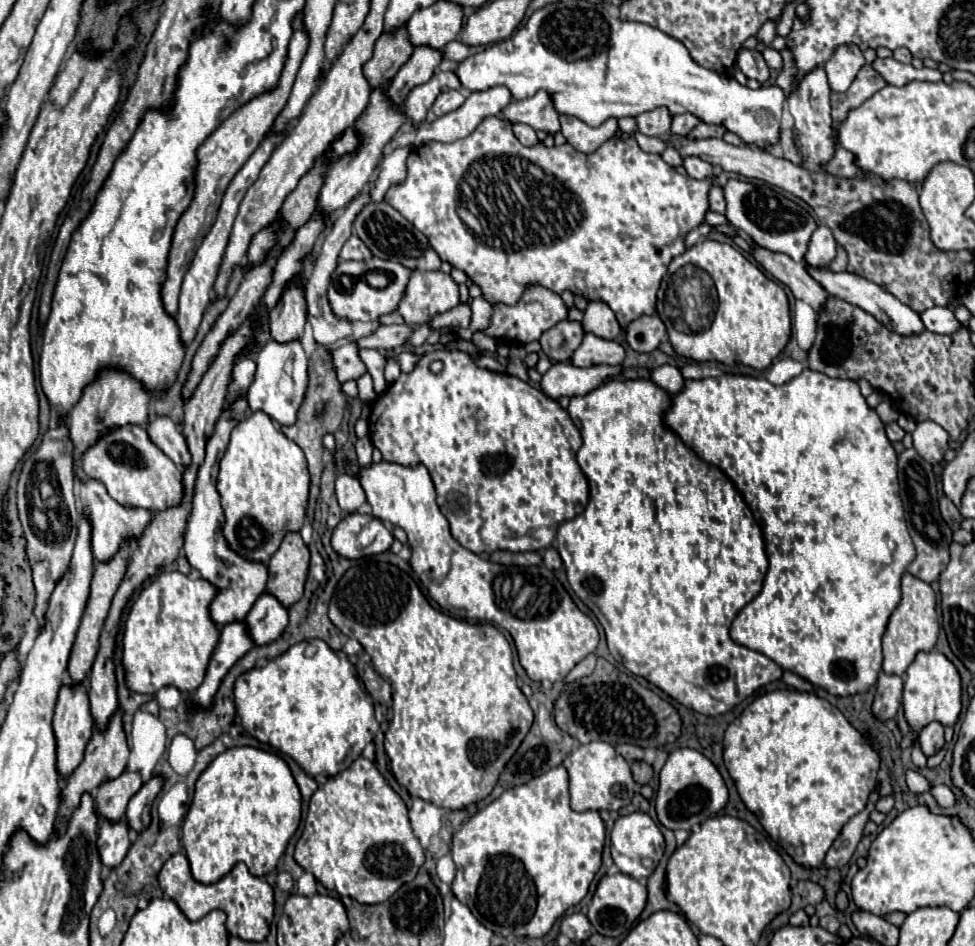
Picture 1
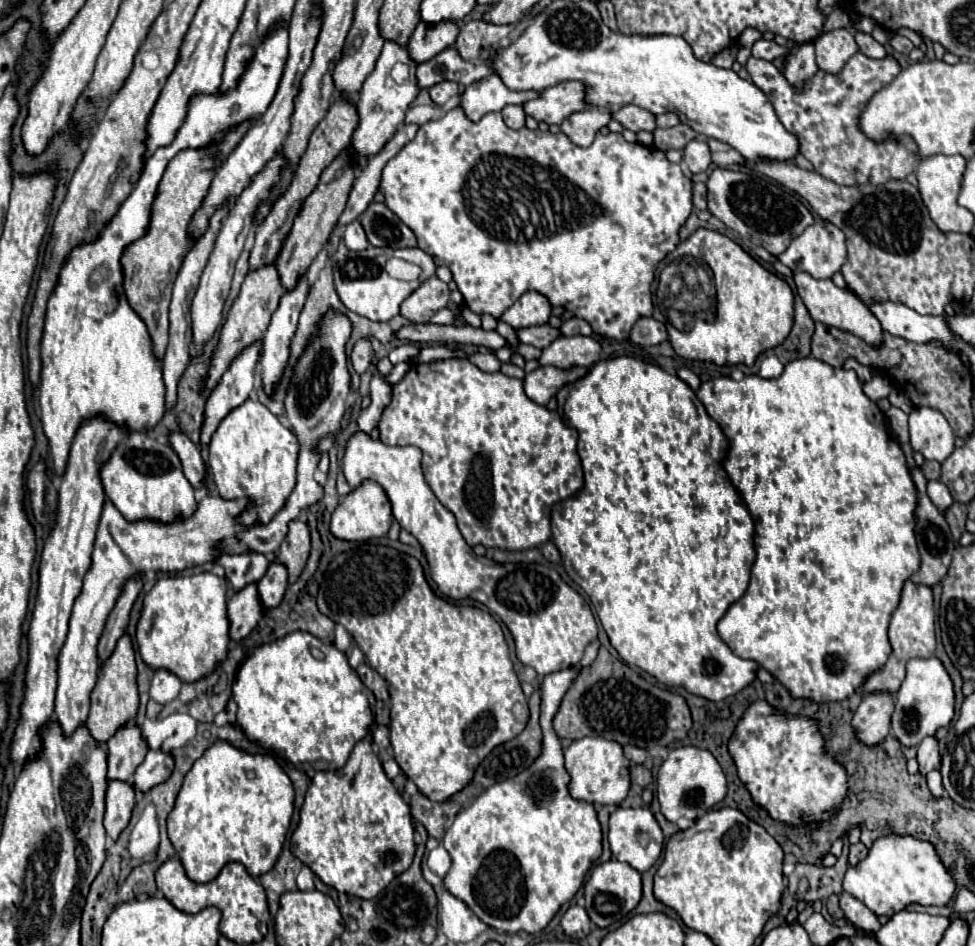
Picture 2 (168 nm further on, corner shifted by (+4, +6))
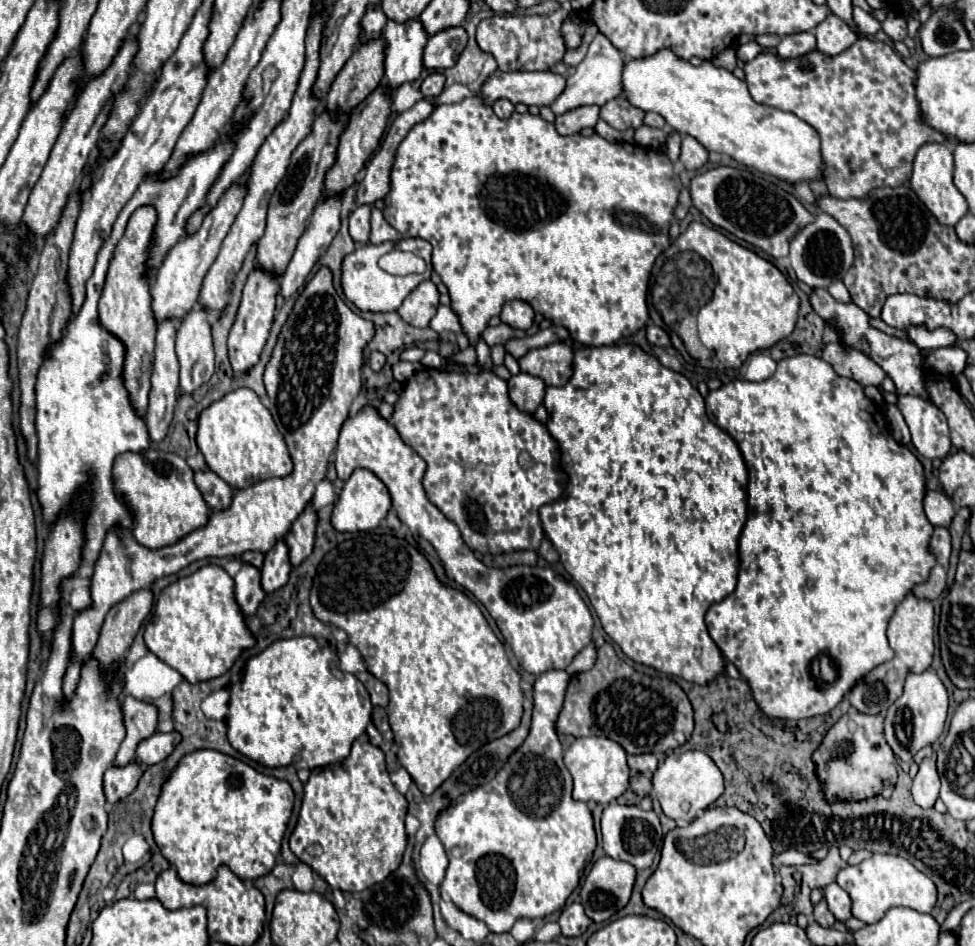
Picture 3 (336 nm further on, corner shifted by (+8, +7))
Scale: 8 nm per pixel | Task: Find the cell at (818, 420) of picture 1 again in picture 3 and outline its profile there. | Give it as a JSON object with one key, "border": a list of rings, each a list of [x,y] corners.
{"border":[[[796,355],[778,361],[776,373],[766,381],[750,383],[744,379],[736,379],[716,391],[710,391],[706,395],[706,413],[710,421],[720,425],[738,443],[748,469],[748,521],[740,535],[738,585],[732,595],[708,609],[708,633],[720,647],[722,655],[740,669],[742,677],[748,679],[752,695],[756,697],[756,703],[766,715],[780,719],[806,719],[814,715],[824,715],[842,701],[846,691],[850,691],[856,681],[860,681],[874,667],[894,657],[894,651],[890,649],[886,639],[888,621],[894,615],[896,605],[906,597],[906,593],[912,591],[916,583],[926,581],[932,565],[936,565],[936,559],[928,553],[928,537],[932,535],[932,525],[922,509],[922,499],[926,491],[922,465],[908,447],[894,441],[886,427],[884,413],[876,409],[876,405],[864,395],[864,387],[850,377],[840,377],[830,363],[812,355]]]}

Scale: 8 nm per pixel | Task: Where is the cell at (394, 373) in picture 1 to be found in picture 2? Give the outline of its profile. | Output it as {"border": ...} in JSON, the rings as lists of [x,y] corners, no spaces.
{"border":[[[402,344],[402,346],[396,346],[390,352],[390,362],[392,364],[398,364],[398,362],[414,364],[414,360],[416,360],[418,354],[420,354],[420,348],[418,346],[414,346],[414,344]]]}

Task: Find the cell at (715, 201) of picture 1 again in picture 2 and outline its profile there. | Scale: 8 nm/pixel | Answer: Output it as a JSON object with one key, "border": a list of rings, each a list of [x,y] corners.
{"border":[[[696,182],[692,188],[692,206],[696,210],[706,210],[706,184]]]}

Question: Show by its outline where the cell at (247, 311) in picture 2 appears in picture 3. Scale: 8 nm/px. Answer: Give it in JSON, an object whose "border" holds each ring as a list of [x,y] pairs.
{"border":[[[322,111],[318,115],[318,119],[316,119],[316,125],[312,127],[312,133],[292,153],[290,167],[288,167],[284,179],[280,181],[280,185],[276,187],[272,199],[270,199],[266,233],[258,241],[256,269],[272,273],[274,277],[282,277],[282,273],[286,271],[286,265],[288,265],[288,261],[290,261],[290,257],[292,257],[292,253],[296,249],[296,243],[304,233],[304,229],[308,225],[308,219],[314,213],[316,203],[322,197],[324,175],[334,163],[338,137],[340,137],[340,133],[344,129],[346,119],[348,117],[344,115],[340,121],[334,121],[334,119],[330,119],[328,111]]]}

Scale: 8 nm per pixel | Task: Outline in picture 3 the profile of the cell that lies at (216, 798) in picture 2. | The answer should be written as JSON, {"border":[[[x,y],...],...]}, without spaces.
{"border":[[[198,749],[180,761],[158,797],[152,831],[162,855],[176,867],[178,877],[190,885],[204,885],[216,877],[220,865],[228,865],[242,881],[258,879],[272,871],[288,819],[292,815],[294,791],[288,781],[258,773],[250,765],[214,749]]]}

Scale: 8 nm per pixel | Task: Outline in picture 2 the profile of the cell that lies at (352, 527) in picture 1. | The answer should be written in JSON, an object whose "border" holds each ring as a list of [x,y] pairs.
{"border":[[[364,480],[332,512],[330,530],[336,538],[348,540],[348,542],[362,542],[362,540],[370,540],[370,538],[386,536],[390,530],[390,524],[392,524],[392,506],[390,506],[386,492],[374,480]]]}

